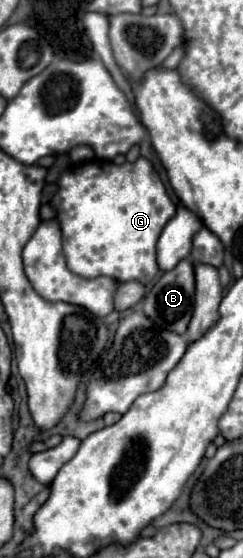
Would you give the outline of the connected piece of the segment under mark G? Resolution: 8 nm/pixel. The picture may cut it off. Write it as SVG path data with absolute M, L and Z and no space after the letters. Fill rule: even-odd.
M138 158L134 164L124 162L122 166L114 162L84 162L72 166L58 180L58 192L52 198L52 204L58 210L58 222L62 228L62 246L68 268L84 278L110 276L118 282L140 280L150 284L158 272L156 260L156 244L166 226L166 222L176 214L176 204L168 198L166 188L156 174L154 166L146 158Z

